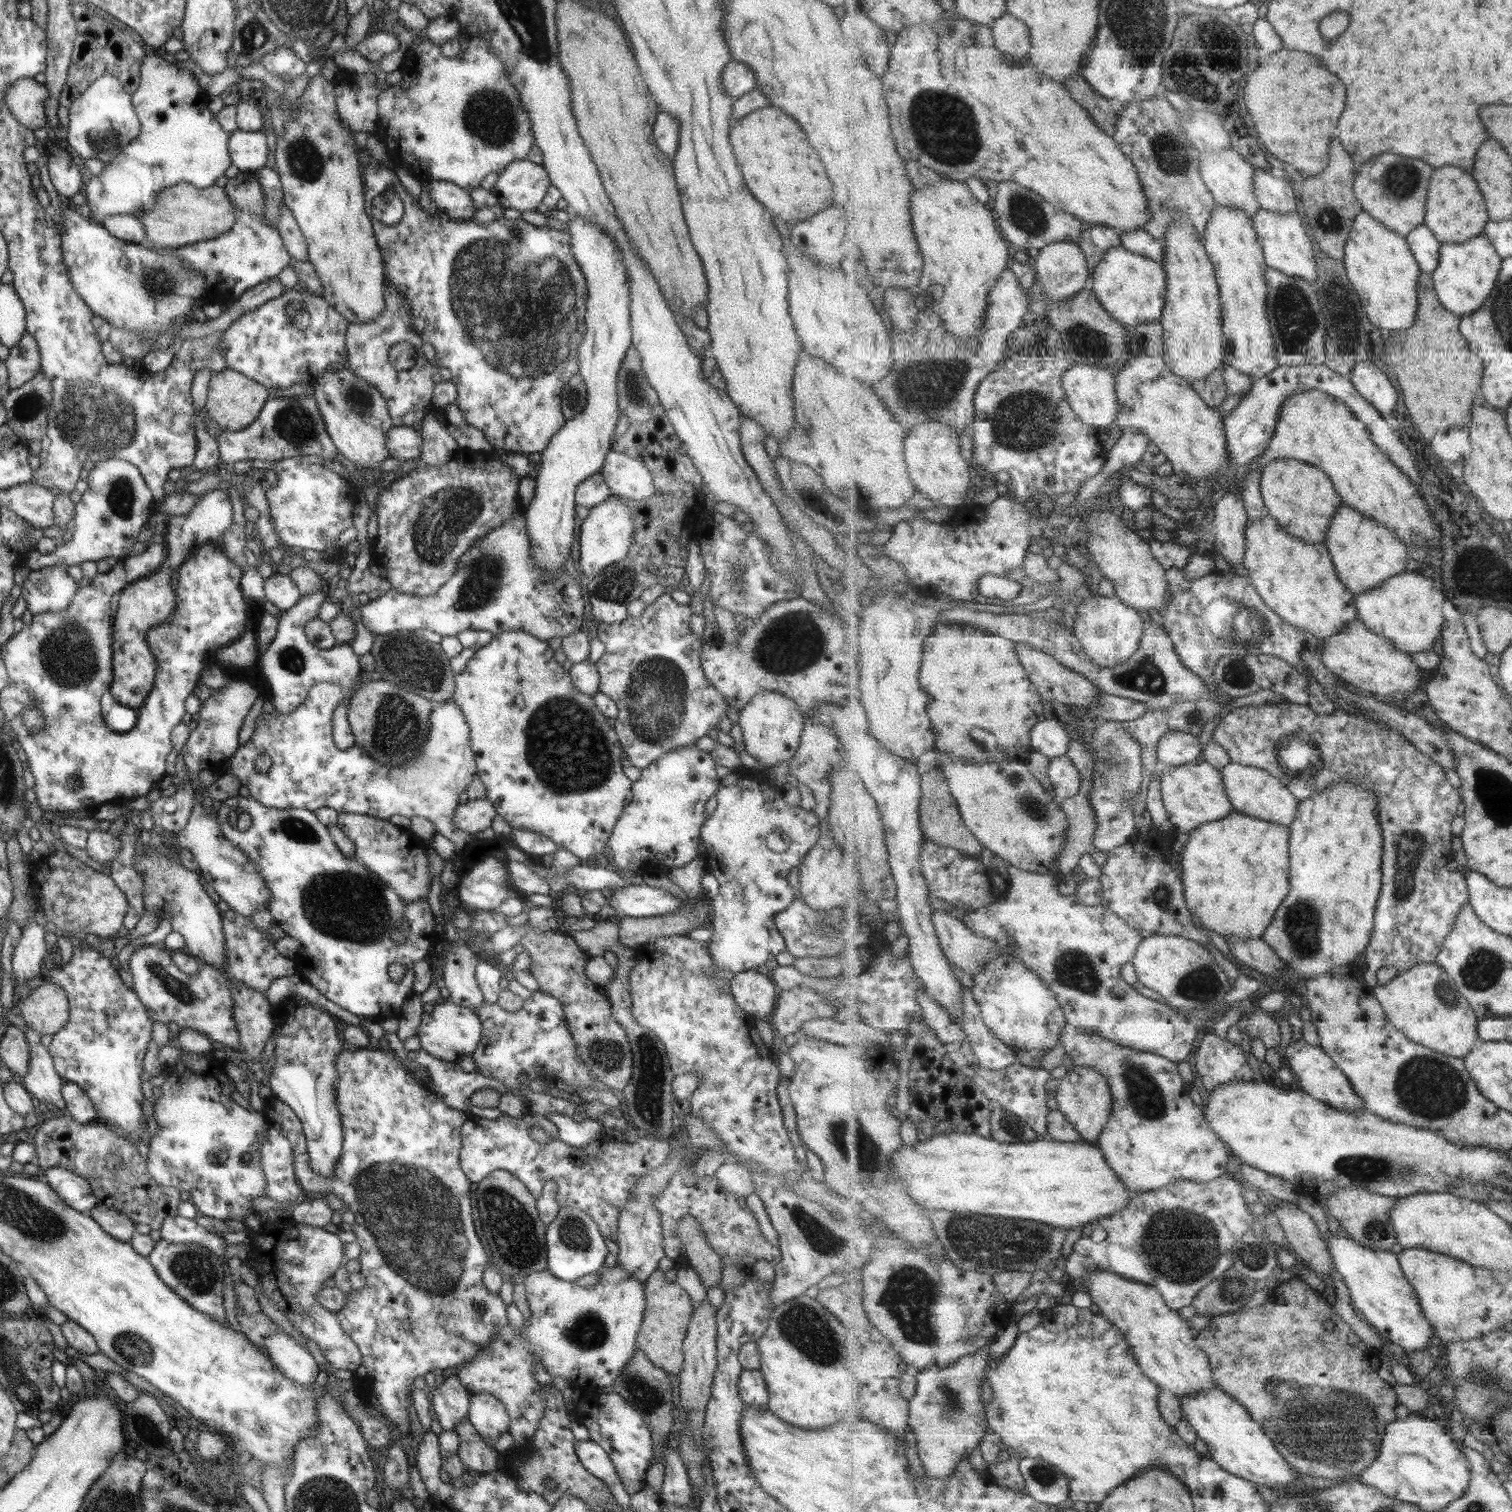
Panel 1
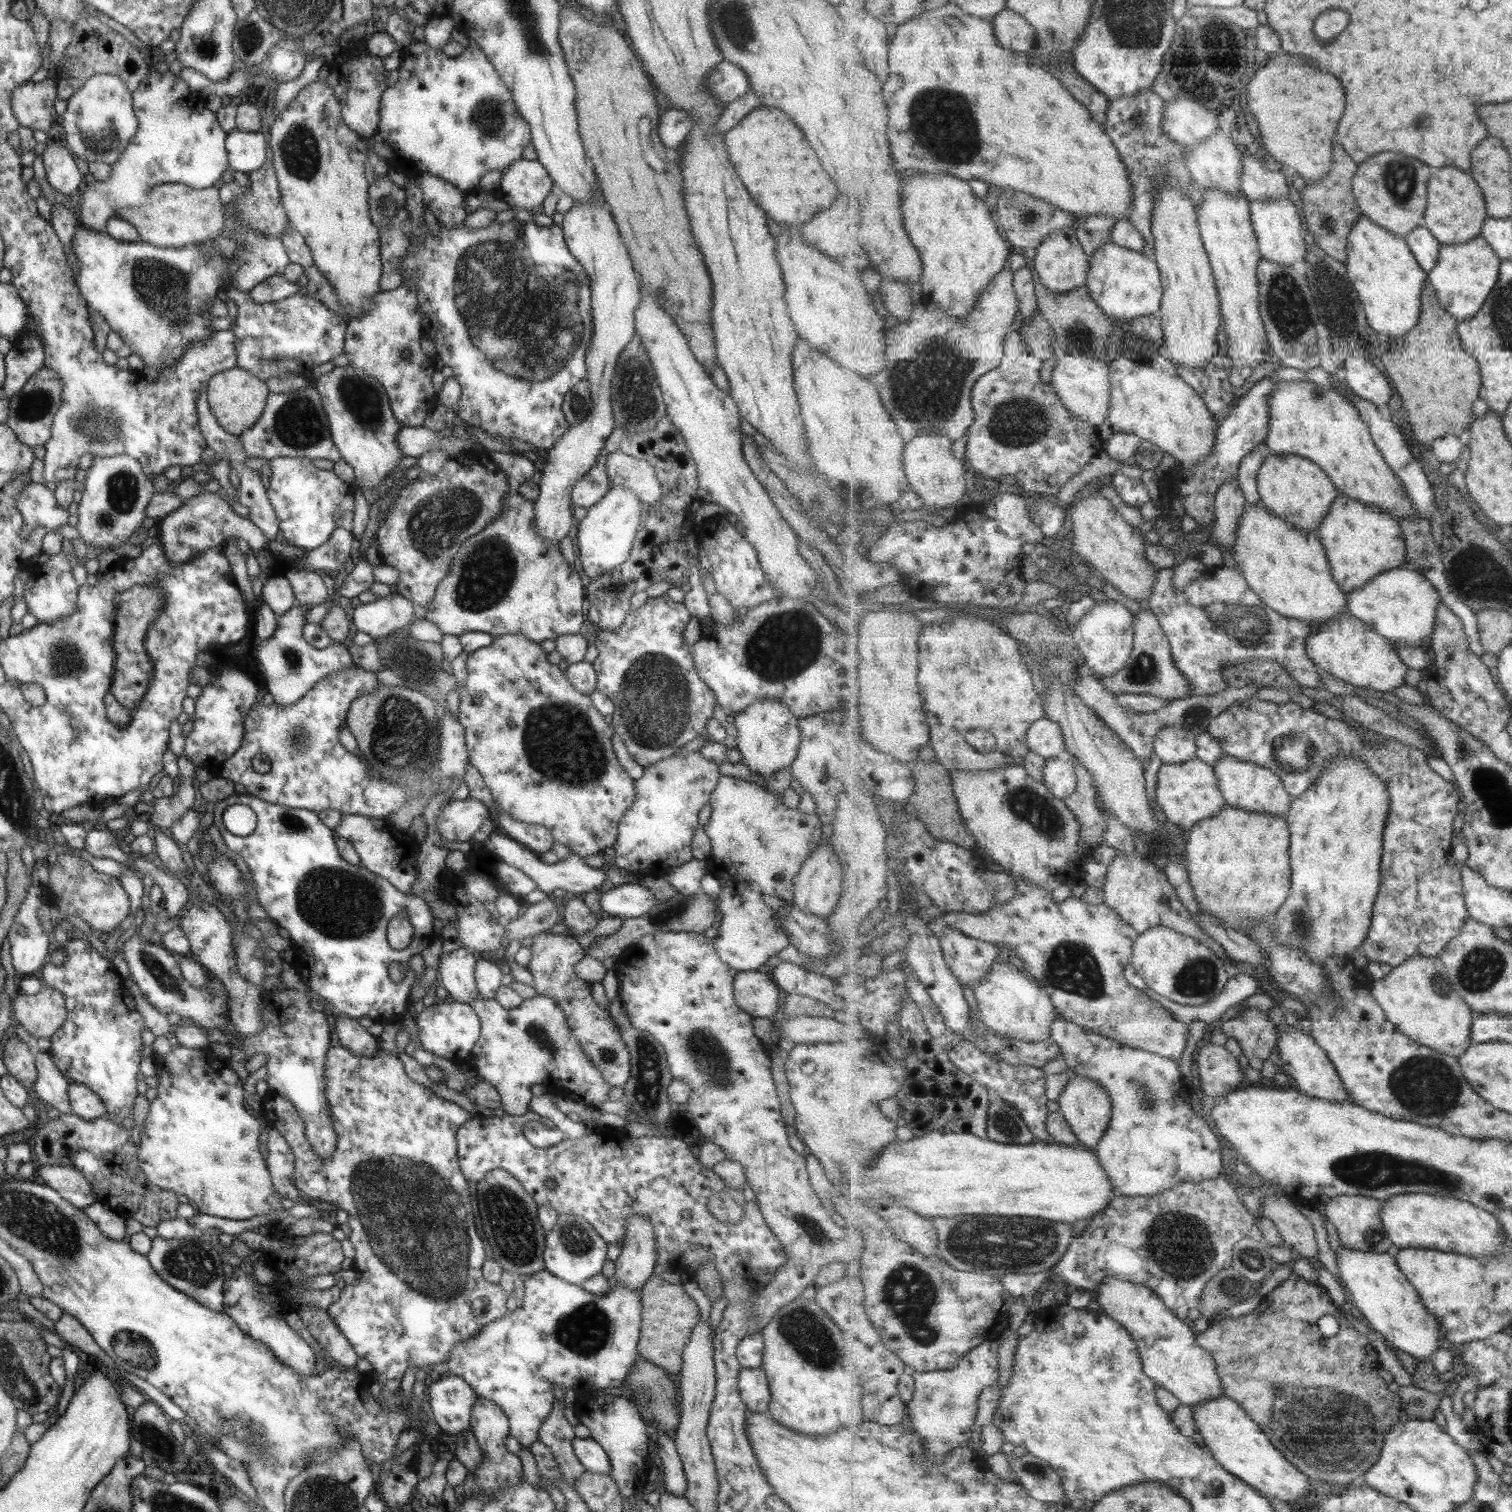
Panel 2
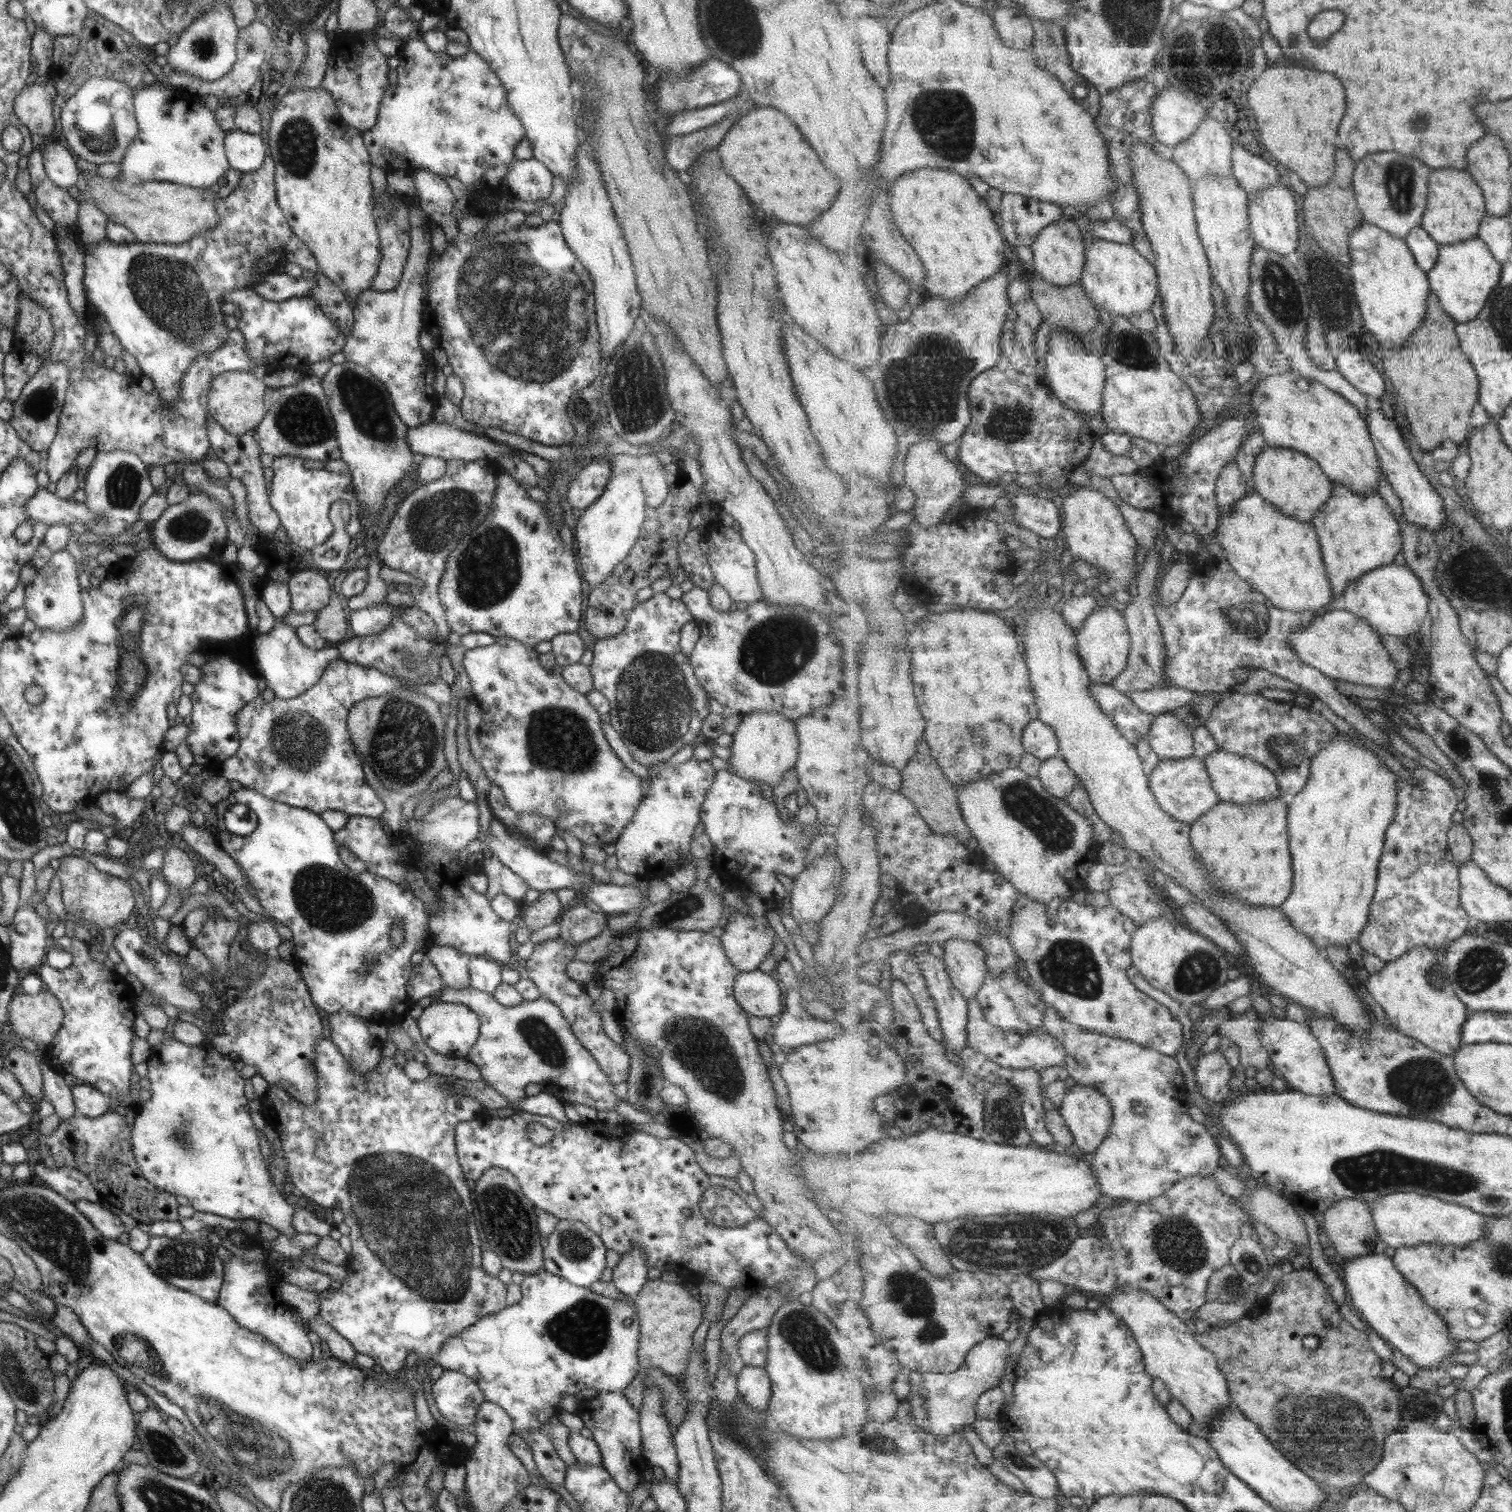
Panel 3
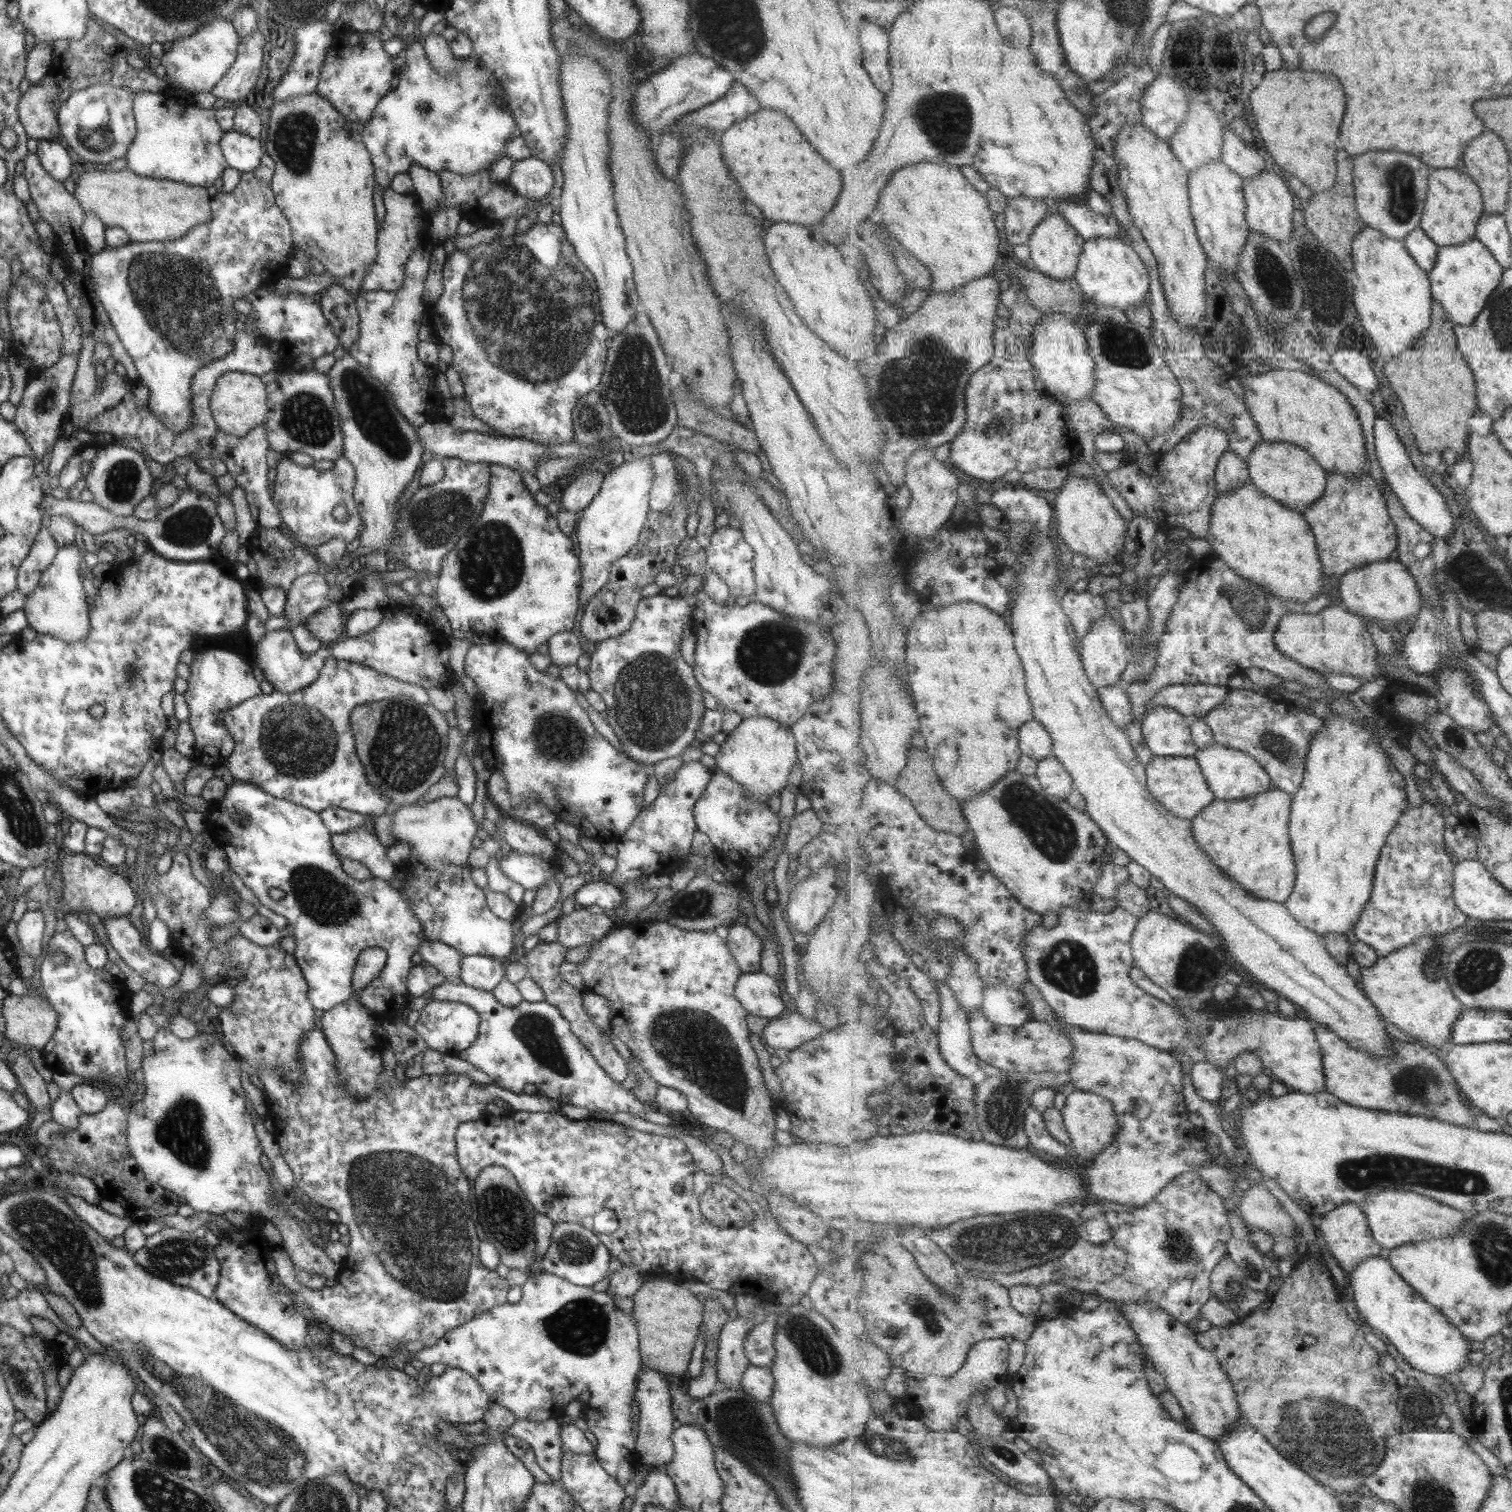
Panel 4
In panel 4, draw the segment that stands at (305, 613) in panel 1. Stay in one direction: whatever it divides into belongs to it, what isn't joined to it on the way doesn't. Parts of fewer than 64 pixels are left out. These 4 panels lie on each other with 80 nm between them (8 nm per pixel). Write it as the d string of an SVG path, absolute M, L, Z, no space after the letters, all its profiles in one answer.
M285 628L266 632L262 639L253 646L253 651L255 653L253 659L258 662L258 667L262 669L264 680L267 680L274 690L284 693L299 690L313 682L321 670L326 655L326 651L319 650L307 655L301 654L290 631Z

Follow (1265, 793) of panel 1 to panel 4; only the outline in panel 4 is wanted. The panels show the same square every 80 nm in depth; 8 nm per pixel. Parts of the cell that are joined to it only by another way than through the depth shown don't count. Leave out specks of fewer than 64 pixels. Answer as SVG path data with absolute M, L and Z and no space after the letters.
M1215 742L1198 749L1194 757L1200 762L1201 770L1208 779L1209 786L1216 794L1217 799L1239 800L1252 797L1254 794L1265 793L1273 788L1271 775L1257 762L1253 755L1242 750L1230 749Z

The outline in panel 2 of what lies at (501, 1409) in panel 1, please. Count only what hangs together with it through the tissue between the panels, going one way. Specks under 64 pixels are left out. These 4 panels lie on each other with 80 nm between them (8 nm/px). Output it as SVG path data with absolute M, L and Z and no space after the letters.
M478 1397L471 1407L469 1426L481 1451L481 1463L472 1470L478 1492L496 1494L503 1486L513 1486L523 1481L519 1459L506 1450L504 1442L509 1437L508 1420L503 1411L487 1398Z

